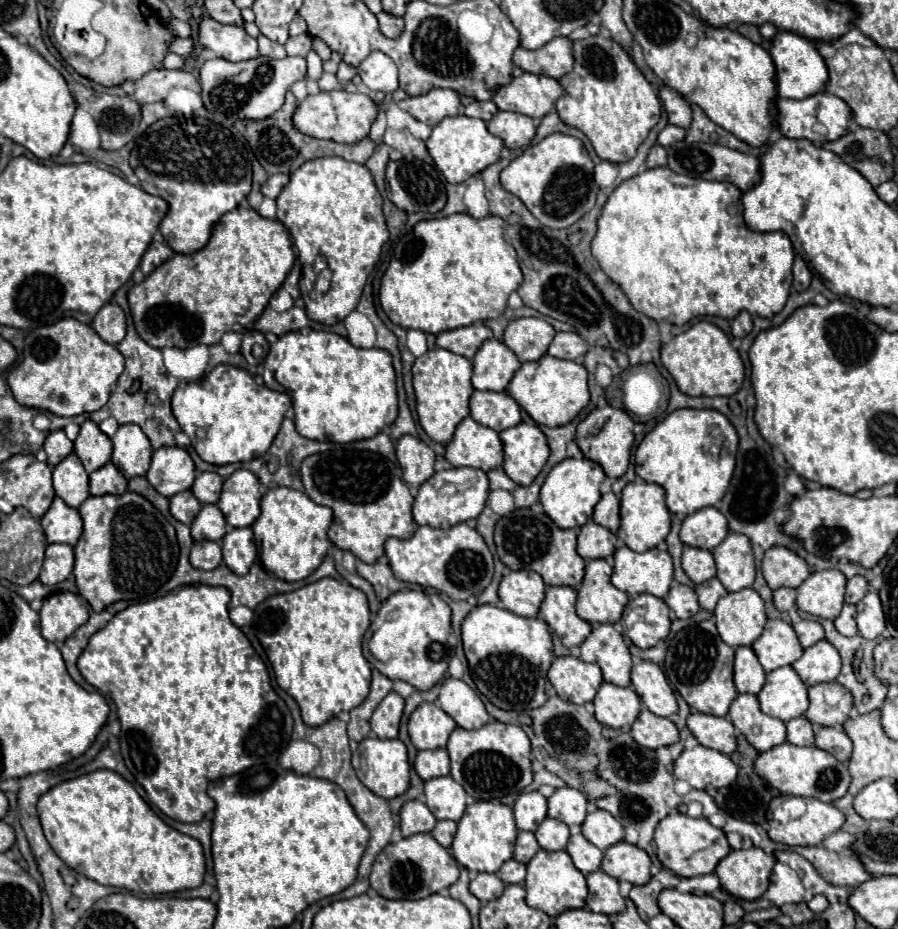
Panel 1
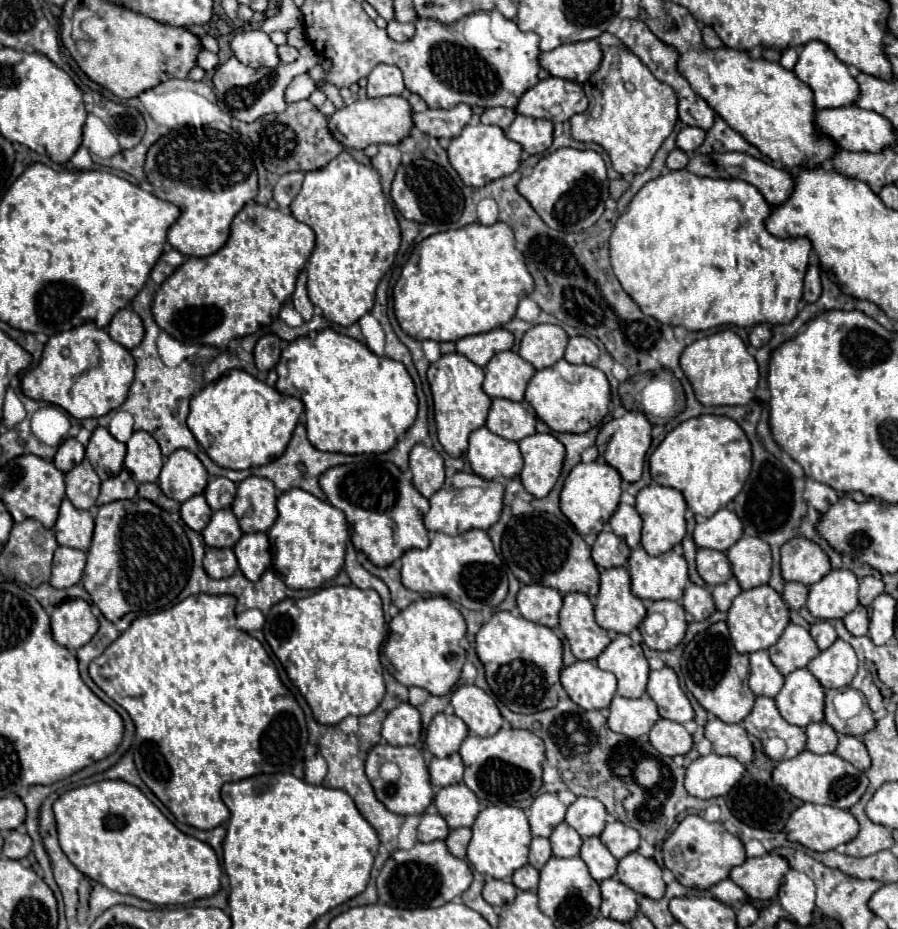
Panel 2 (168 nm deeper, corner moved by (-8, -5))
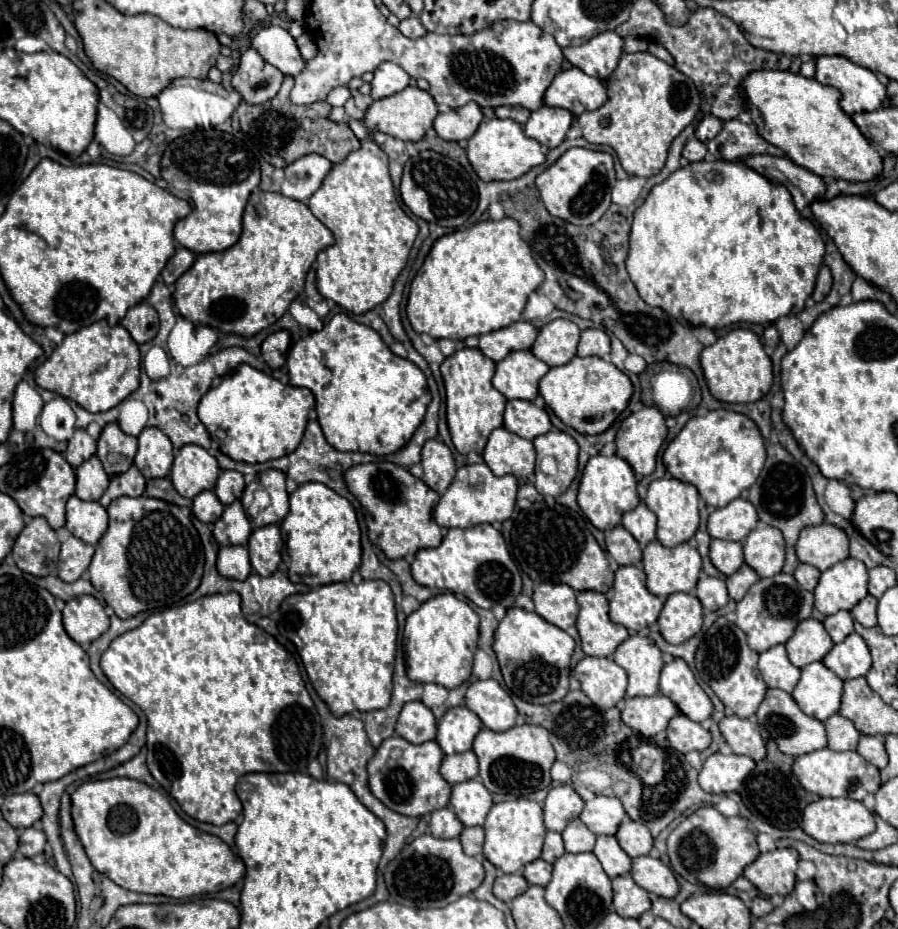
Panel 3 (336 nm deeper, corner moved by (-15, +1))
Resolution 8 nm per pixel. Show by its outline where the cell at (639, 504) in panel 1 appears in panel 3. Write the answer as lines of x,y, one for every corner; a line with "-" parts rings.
671,476
653,480
649,484
649,490
647,490
647,496
643,502
647,504
649,510
653,510
657,514
657,540
665,548
673,548
677,544
687,542
699,528
699,494
693,484
681,482

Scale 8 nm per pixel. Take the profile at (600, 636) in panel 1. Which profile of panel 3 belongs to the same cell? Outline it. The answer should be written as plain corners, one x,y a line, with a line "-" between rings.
633,634
613,652
613,660
627,670
627,696
653,696
659,686
659,672
663,668
661,650
653,640

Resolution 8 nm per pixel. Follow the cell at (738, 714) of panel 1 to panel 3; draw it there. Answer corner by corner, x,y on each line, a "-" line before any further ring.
769,688
765,700
761,702
761,706
759,706
755,716
757,716
759,728
761,728
761,736
765,740
773,738
783,754
801,756
801,754
807,754
807,752
813,752
813,750
821,750
821,748
827,746
825,726
819,720
803,714
799,710
799,706
795,704
795,700
787,692
783,692
783,690

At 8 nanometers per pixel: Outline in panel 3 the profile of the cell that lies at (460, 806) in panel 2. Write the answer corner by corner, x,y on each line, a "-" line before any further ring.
465,780
451,786
449,804
463,826
481,826
493,806
493,800
479,780

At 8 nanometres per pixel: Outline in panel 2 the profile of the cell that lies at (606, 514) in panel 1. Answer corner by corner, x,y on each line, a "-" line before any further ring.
620,504
618,510
614,512
614,516
610,518
610,526
612,526
612,532
616,536
624,538
630,548
638,548
640,546
642,518
640,518
640,514
636,512
634,506

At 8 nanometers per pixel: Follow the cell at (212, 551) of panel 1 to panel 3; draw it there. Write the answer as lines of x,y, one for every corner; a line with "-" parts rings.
225,546
217,554
217,570
221,576
243,580
251,572
245,546

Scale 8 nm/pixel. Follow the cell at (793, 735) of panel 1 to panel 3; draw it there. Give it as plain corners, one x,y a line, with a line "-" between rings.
833,714
823,724
827,730
827,748
829,750
843,752
843,750
855,750
857,748
859,730
853,726
851,720
847,720
839,714

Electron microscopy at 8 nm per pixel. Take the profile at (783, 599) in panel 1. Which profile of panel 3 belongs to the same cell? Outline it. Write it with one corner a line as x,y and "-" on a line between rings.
799,564
793,576
795,576
795,580
799,582
799,586
801,586
803,590
813,592
815,586
817,586
819,574
821,574
821,572
819,572
817,568
813,568
813,566
809,566
809,564

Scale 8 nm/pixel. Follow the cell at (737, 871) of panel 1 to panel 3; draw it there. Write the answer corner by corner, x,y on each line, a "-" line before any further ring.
793,848
773,850
759,854
755,862
745,866
743,876
763,894
767,896
787,896
795,886
795,870
797,870
799,854

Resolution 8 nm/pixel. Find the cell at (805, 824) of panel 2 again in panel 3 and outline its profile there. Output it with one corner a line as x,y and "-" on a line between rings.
819,798
811,802
803,812
803,832
807,832
817,842
825,844
839,844
839,842
857,842
859,838
871,834
875,830
873,814
857,800
849,798

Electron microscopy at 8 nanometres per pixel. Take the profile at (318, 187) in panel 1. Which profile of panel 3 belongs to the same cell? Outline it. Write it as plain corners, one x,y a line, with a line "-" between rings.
363,140
361,148
351,152
343,162
333,164
325,176
321,188
307,200
309,210
317,220
321,220
335,236
335,244
317,254
317,290
323,298
333,300
353,314
363,314
383,304
393,290
393,282
403,270
409,250
419,232
417,224
403,212
395,198
393,182
387,170
387,154
375,146
371,140

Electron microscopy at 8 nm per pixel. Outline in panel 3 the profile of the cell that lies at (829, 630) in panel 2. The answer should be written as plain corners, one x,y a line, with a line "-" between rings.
841,610
839,614
827,616
823,620
823,626
829,632
831,640
837,644
837,642
843,642
853,632
853,618
851,618
851,614
847,610

